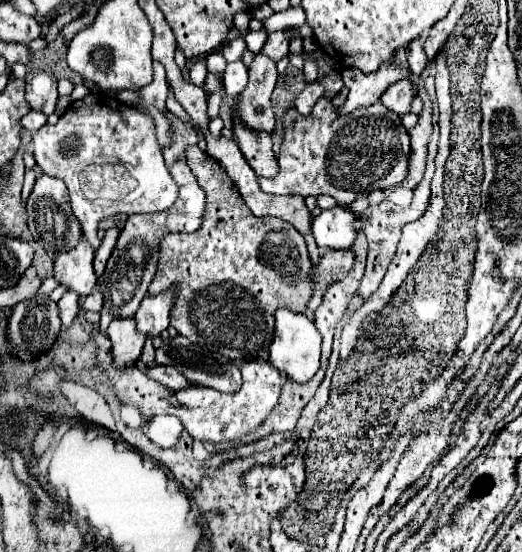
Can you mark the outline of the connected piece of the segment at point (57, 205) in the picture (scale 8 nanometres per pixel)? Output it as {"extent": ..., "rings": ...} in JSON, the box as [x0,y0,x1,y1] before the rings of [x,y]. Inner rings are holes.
{"extent":[26,176,82,256],"rings":[[[38,176],[34,190],[26,202],[26,212],[28,212],[28,228],[34,236],[34,240],[50,254],[56,256],[60,252],[72,250],[78,246],[78,242],[72,242],[72,238],[78,238],[82,234],[82,224],[74,216],[68,200],[68,190],[62,180],[52,178],[52,176]]]}

